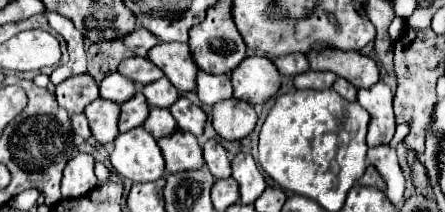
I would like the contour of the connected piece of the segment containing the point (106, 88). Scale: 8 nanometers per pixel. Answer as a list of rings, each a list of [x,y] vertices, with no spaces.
[[[112,73],[112,75],[104,77],[102,83],[100,83],[100,97],[102,99],[110,99],[114,103],[128,101],[136,91],[138,91],[136,89],[136,83],[134,81],[128,81],[120,73]]]

